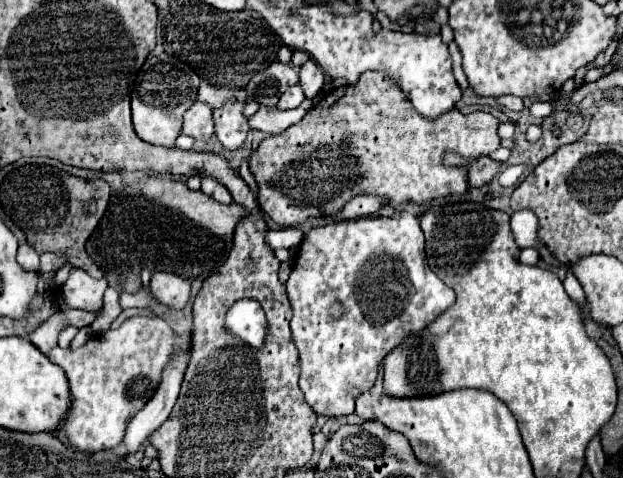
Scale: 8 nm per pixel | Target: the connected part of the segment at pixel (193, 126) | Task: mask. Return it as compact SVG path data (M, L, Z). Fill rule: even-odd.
M194 102L188 112L184 114L184 126L182 134L192 136L196 140L208 140L214 136L214 122L212 122L212 108L208 104Z

